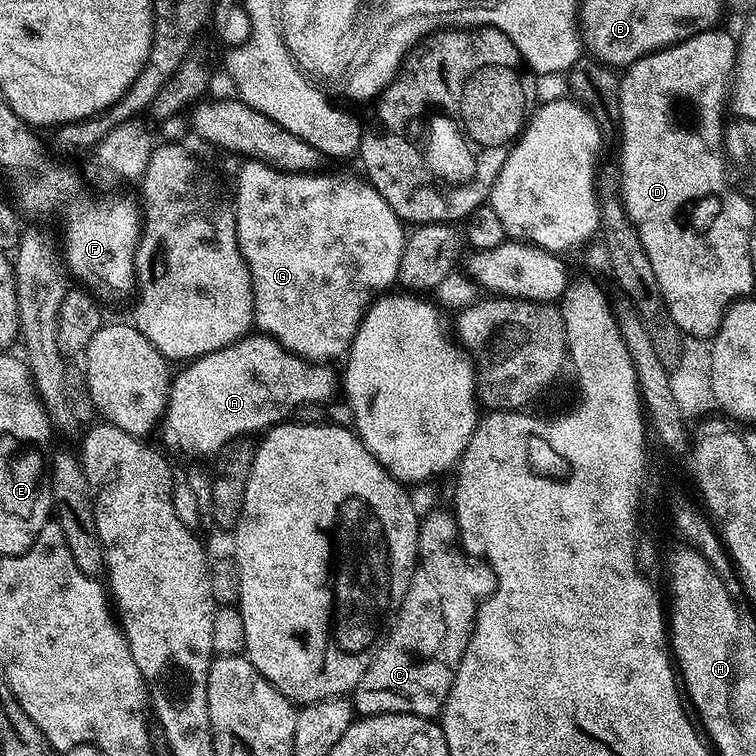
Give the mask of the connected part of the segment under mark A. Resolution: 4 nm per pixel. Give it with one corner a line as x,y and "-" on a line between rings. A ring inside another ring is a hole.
249,334
236,340
222,350
214,350
198,356
180,373
173,375
168,390
168,407
162,421
164,436
176,448
184,452
201,452
211,457
219,453
232,440
247,437
248,432
263,433
281,423
287,414
295,413
304,404
324,404
332,395
337,395
338,380
328,376
327,367
312,362
301,362
279,340
267,334

